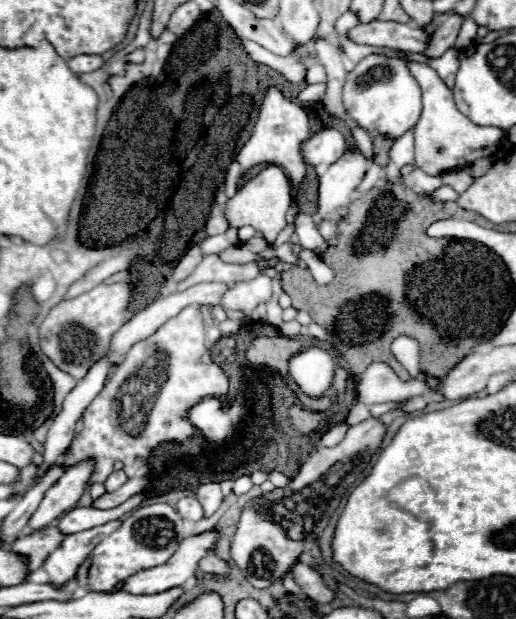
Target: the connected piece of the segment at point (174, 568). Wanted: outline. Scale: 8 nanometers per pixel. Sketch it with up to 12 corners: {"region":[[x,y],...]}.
{"region":[[222,532],[182,540],[166,564],[130,576],[118,590],[156,594],[198,574]]}

